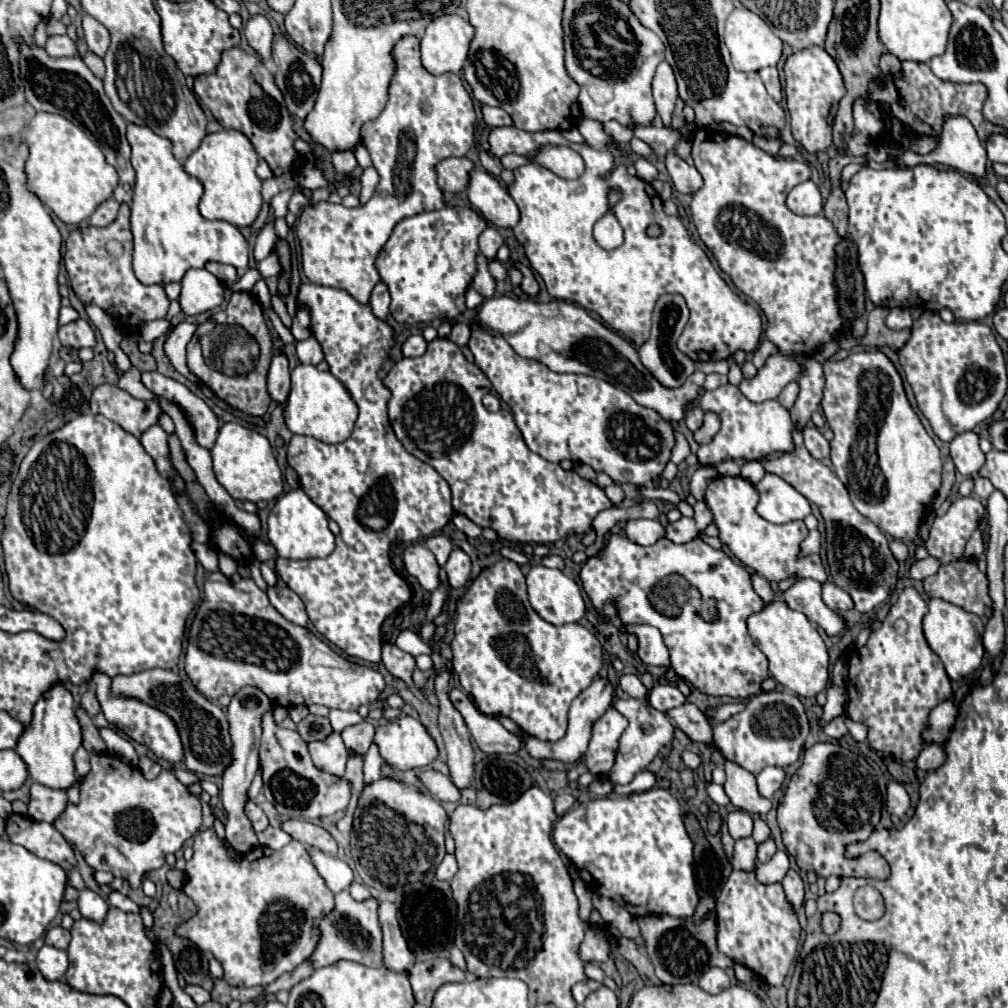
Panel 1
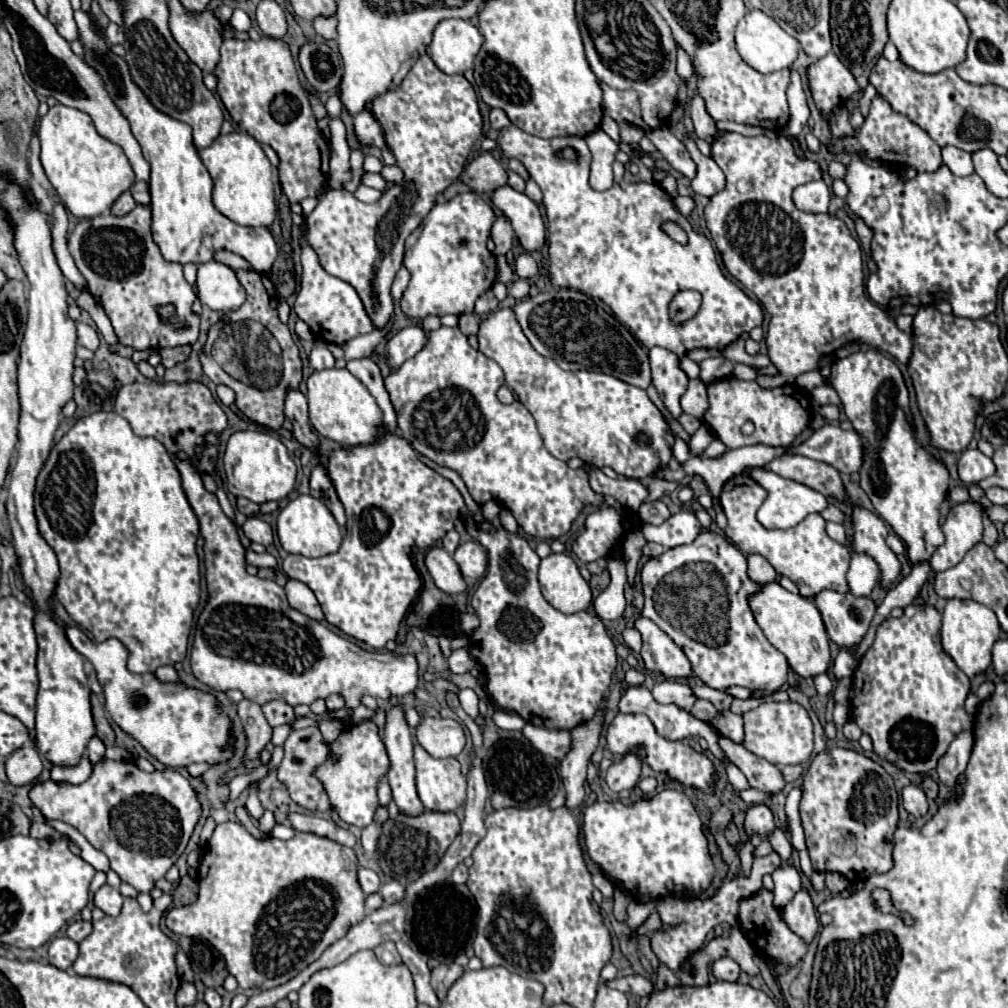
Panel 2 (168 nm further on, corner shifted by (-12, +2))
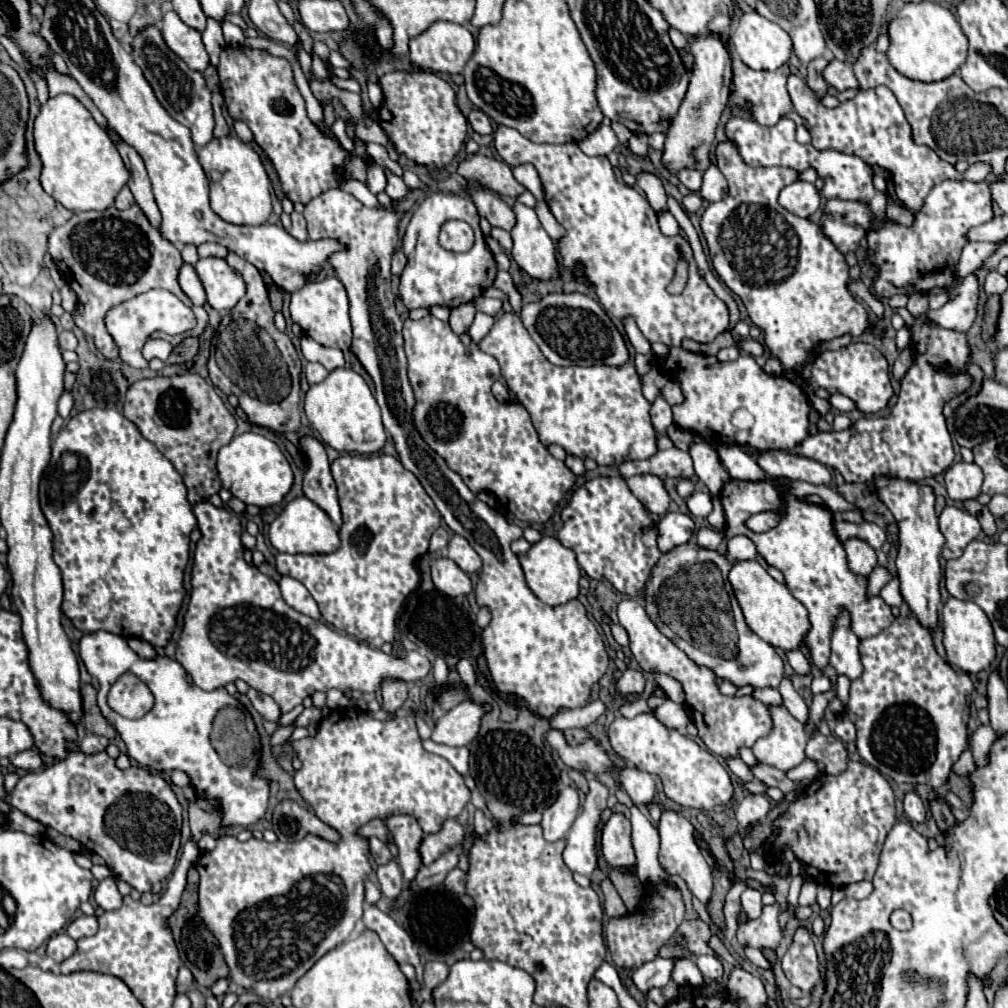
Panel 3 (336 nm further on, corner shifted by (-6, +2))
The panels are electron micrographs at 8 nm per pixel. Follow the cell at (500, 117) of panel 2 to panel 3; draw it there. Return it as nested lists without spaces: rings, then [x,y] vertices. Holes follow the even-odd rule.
[[[472,110],[468,114],[468,122],[474,128],[474,132],[478,134],[492,134],[492,126],[490,126],[490,118],[482,112],[482,110]]]

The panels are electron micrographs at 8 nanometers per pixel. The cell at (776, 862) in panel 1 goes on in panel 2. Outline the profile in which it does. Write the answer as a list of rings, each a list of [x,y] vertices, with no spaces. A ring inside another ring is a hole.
[[[782,864],[772,872],[774,880],[774,904],[784,908],[800,890],[800,872],[792,864]]]

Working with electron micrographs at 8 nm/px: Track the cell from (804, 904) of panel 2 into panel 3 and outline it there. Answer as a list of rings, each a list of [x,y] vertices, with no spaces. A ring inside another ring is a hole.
[[[800,928],[794,936],[794,944],[782,958],[782,970],[790,984],[804,992],[812,992],[820,980],[820,962],[808,930]]]

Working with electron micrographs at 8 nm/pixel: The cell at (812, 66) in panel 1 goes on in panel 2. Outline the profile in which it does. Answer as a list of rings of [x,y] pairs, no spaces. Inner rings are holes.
[[[828,52],[810,64],[806,78],[812,100],[824,118],[828,118],[836,106],[842,106],[858,90],[854,76],[834,52]]]

